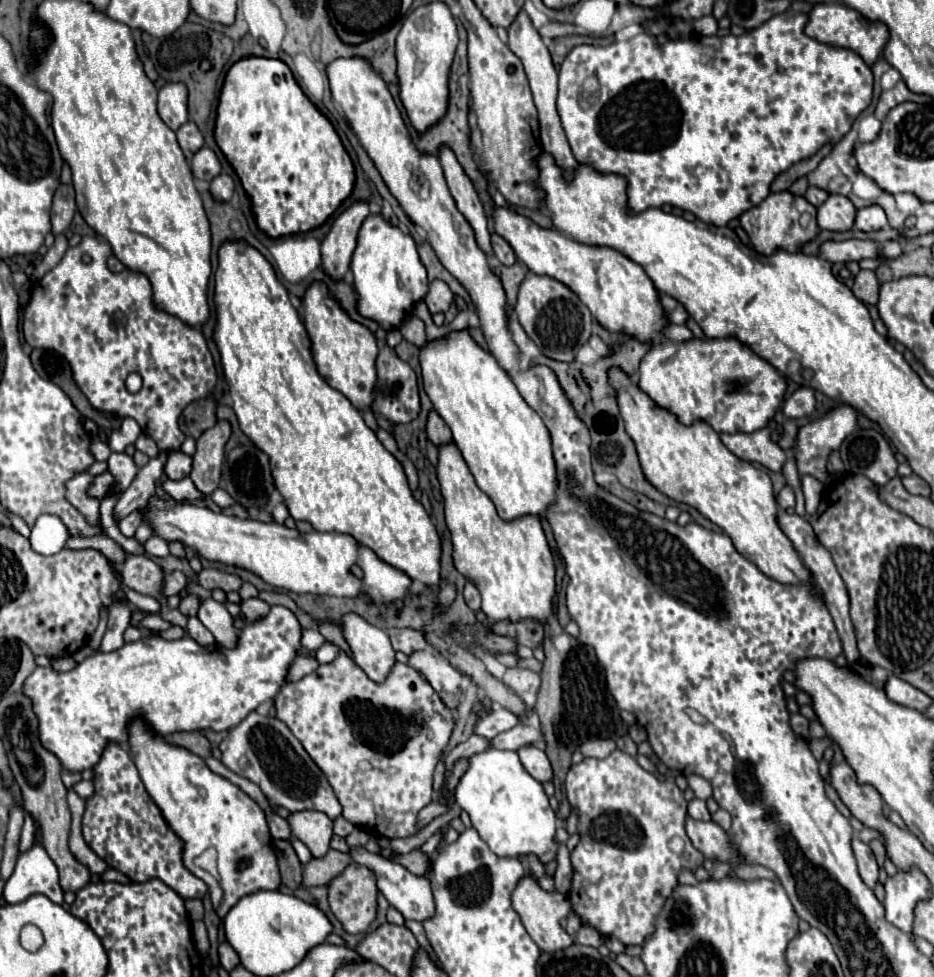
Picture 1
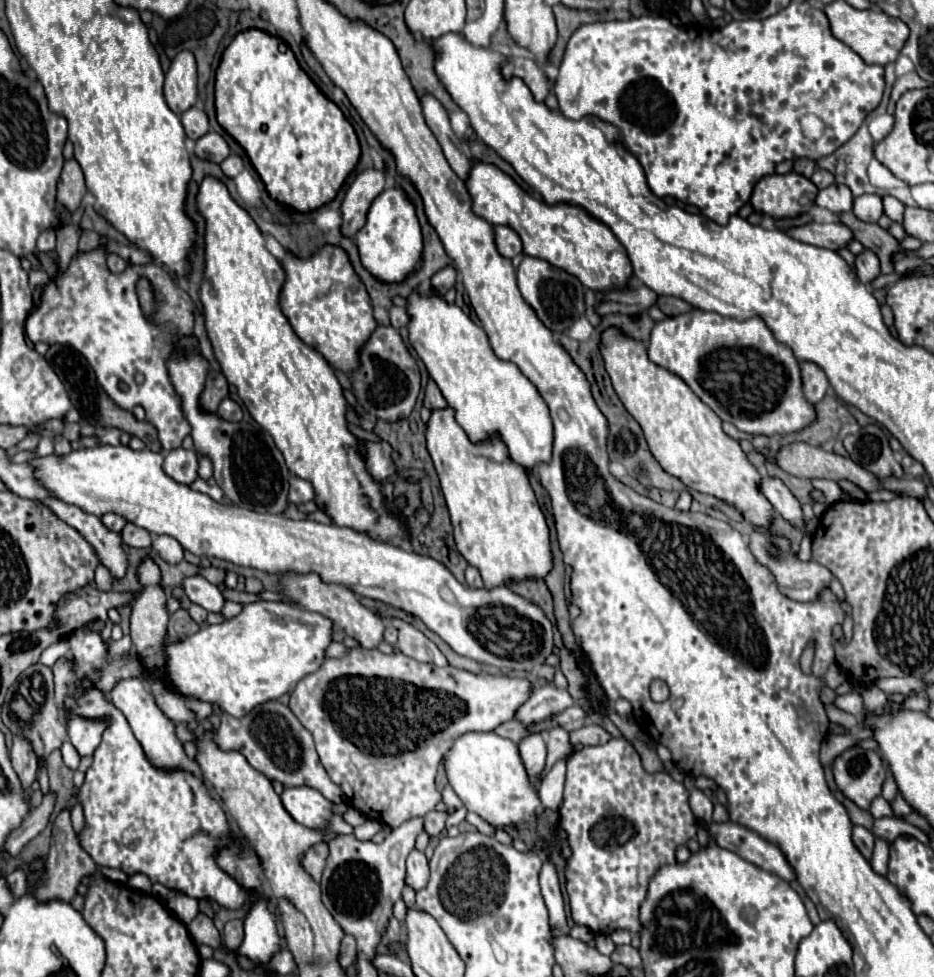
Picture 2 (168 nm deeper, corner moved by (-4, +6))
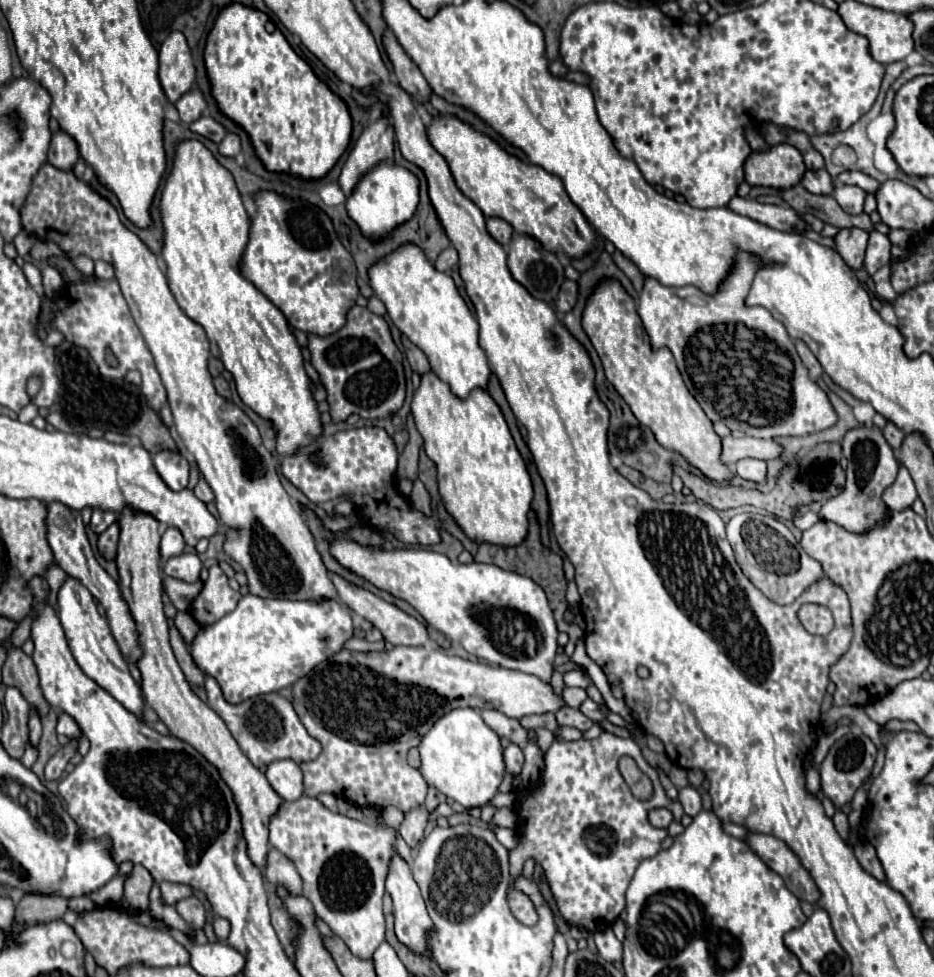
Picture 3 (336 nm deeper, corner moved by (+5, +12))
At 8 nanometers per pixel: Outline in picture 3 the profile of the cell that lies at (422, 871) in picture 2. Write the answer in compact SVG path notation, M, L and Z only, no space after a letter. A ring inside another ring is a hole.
M417 806L409 812L405 812L405 818L399 826L399 832L401 836L405 838L405 842L413 848L417 846L417 842L423 838L423 832L425 832L425 826L427 826L427 820L429 820L429 812L425 806Z

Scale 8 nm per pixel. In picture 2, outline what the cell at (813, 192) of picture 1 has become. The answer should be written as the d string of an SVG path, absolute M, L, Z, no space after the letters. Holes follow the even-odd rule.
M816 168L816 172L812 174L810 180L814 182L814 186L816 186L818 190L824 190L826 186L832 186L832 184L834 184L834 176L832 176L828 170L822 170L822 168Z

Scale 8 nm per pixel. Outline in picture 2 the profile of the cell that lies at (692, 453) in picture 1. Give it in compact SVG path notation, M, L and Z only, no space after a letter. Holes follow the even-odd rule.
M610 328L602 334L602 356L604 356L606 372L612 380L612 386L616 390L618 398L622 400L628 414L640 424L640 428L644 432L644 438L650 446L650 452L654 454L654 458L658 460L662 470L666 470L670 476L684 482L690 490L698 490L702 494L710 494L718 500L724 500L728 504L732 504L752 528L770 530L772 524L774 524L774 518L772 518L772 506L760 490L762 474L758 472L756 466L750 466L750 460L742 452L740 444L724 434L722 420L714 414L714 410L710 410L710 406L706 406L686 386L686 382L682 378L678 378L676 374L672 374L672 372L656 366L654 362L650 362L648 354L646 354L646 346L642 342L626 338L620 330Z

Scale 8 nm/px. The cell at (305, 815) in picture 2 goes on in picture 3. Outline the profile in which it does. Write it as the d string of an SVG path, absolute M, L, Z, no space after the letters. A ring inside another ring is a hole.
M275 760L265 772L269 784L283 800L297 800L303 794L303 774L295 760Z

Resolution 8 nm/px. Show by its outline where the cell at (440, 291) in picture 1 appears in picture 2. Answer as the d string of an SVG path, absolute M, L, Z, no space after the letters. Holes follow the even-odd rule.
M446 266L440 272L436 272L430 282L432 282L432 292L450 290L454 286L454 282L456 282L456 270L454 270L454 266Z

